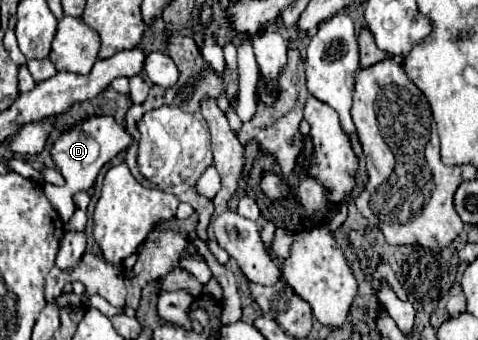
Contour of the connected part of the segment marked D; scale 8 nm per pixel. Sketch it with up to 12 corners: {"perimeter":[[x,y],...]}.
{"perimeter":[[90,117],[54,143],[72,193],[88,191],[102,165],[132,137],[112,117]]}

